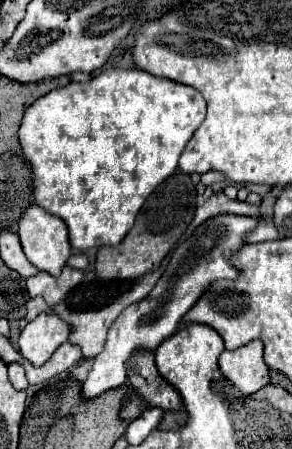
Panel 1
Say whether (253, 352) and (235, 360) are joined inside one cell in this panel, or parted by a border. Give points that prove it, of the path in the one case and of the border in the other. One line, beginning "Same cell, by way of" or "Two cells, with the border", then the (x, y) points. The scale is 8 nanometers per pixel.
Same cell, by way of (238, 363)

